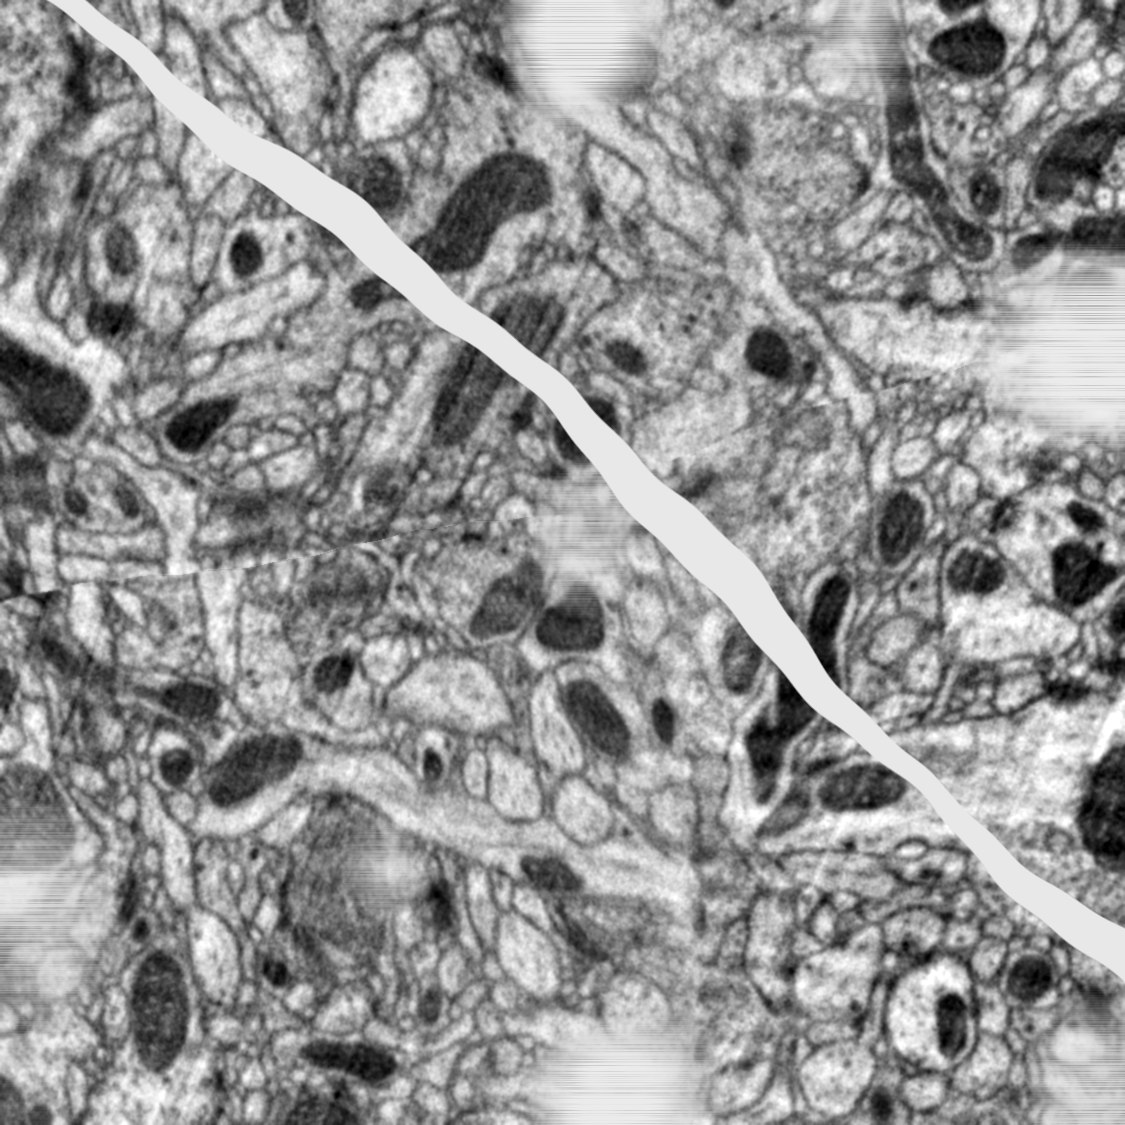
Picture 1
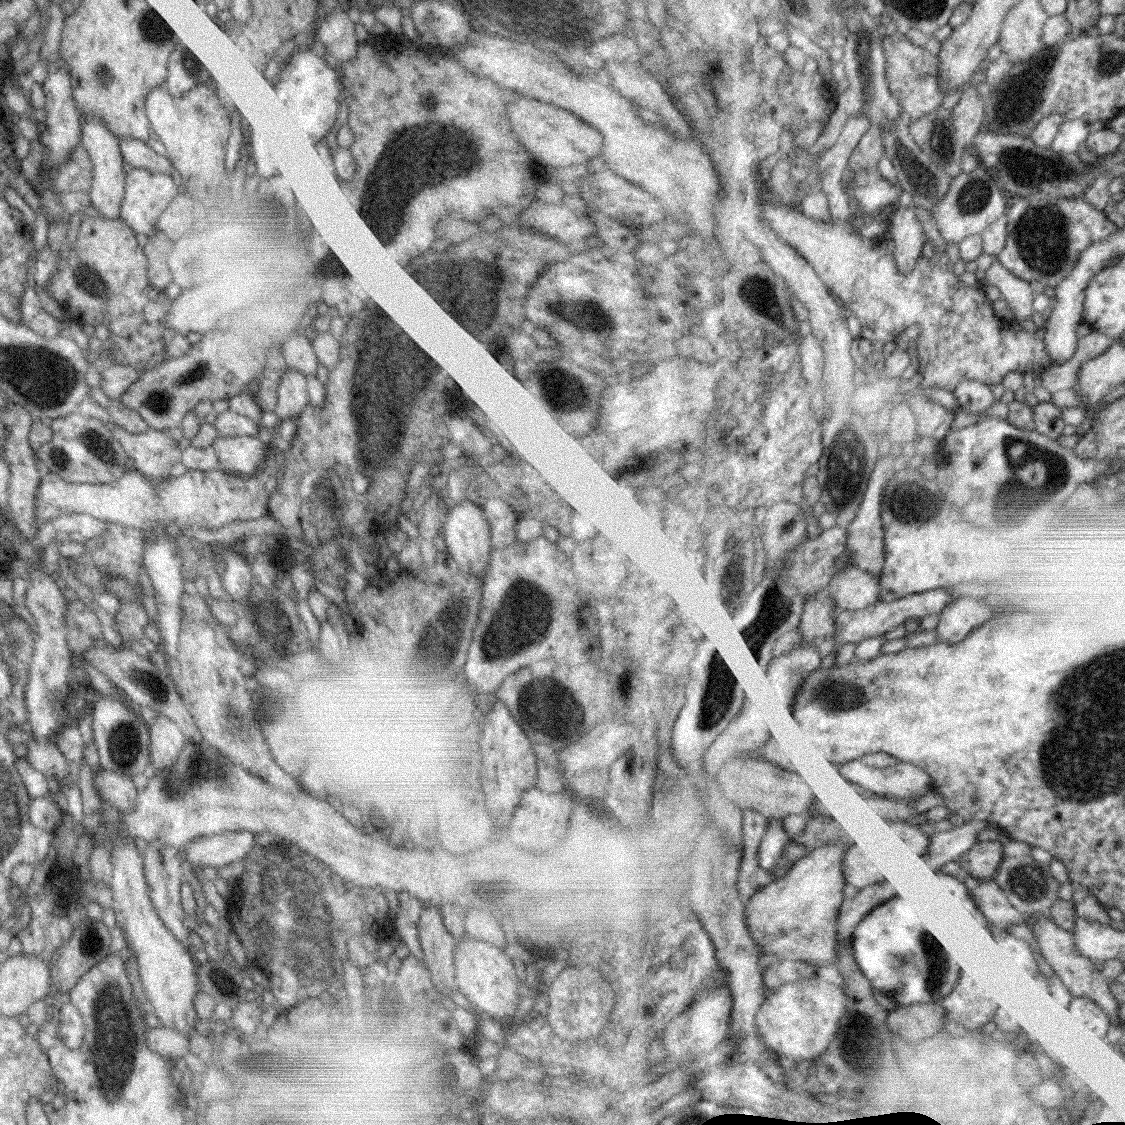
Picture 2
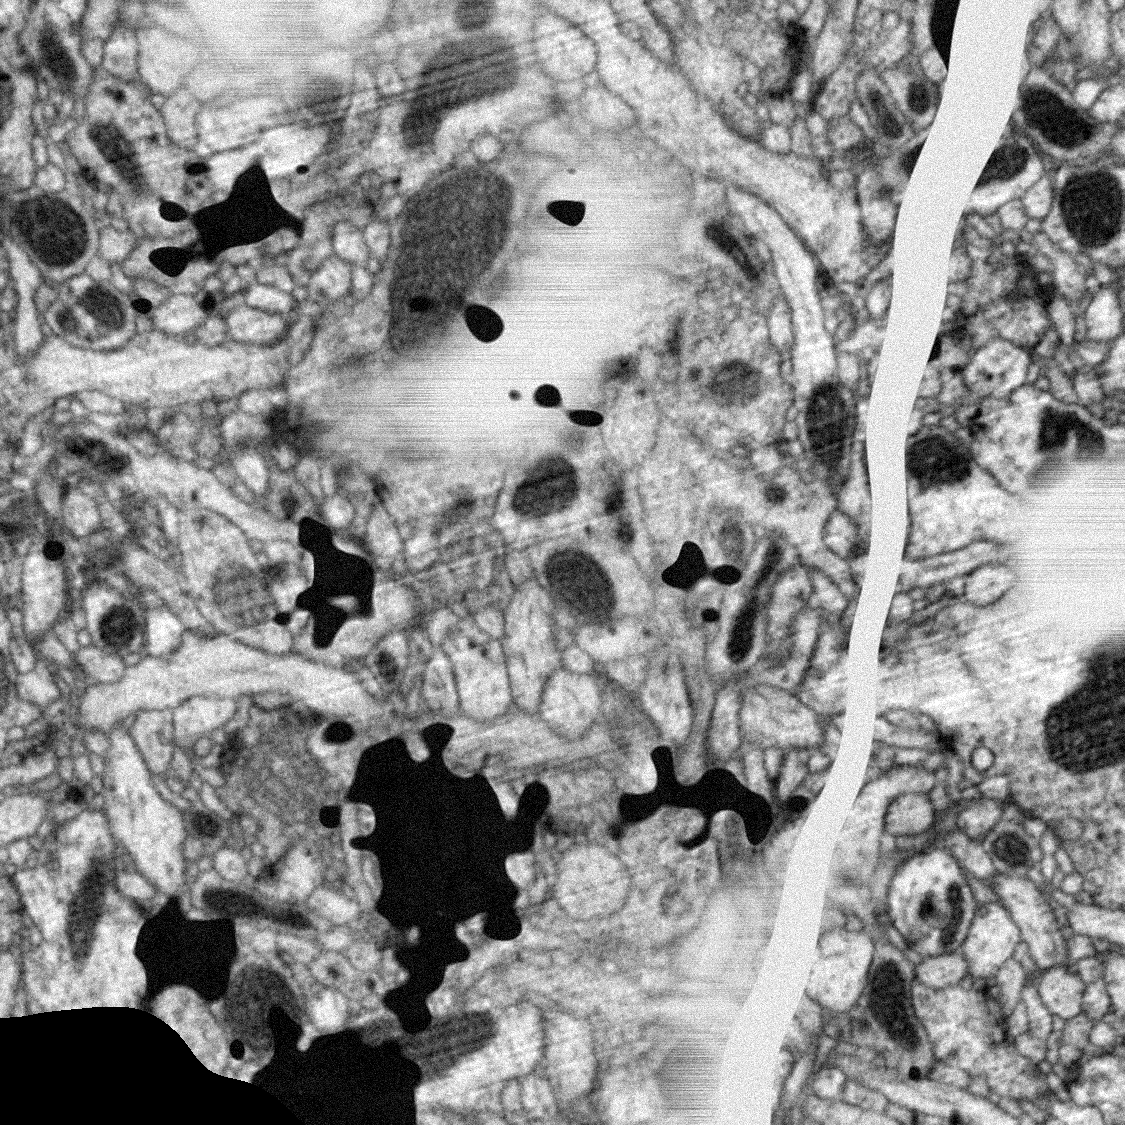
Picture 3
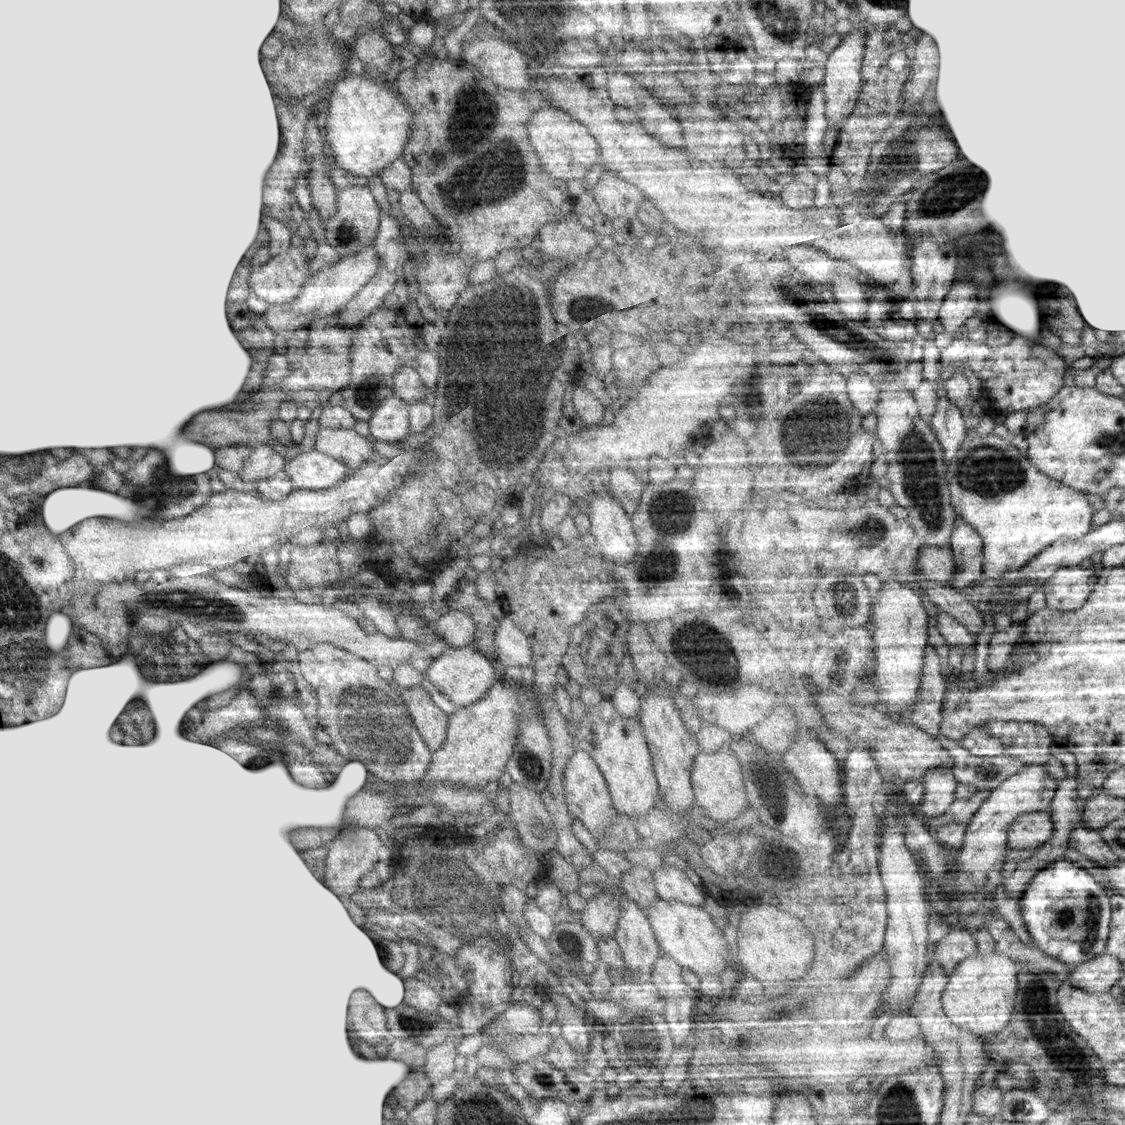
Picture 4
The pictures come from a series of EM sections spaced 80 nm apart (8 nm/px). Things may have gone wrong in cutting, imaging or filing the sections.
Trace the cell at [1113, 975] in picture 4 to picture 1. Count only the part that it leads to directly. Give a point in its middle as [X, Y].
[927, 1091]

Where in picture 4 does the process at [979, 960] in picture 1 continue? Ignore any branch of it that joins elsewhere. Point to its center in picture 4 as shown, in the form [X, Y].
[1099, 810]

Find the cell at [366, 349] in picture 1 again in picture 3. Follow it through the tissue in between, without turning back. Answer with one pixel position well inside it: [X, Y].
[348, 244]

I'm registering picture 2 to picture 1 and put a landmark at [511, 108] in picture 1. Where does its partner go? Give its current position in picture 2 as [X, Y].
[410, 79]

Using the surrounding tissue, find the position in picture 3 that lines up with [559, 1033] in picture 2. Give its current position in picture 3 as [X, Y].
[565, 912]

